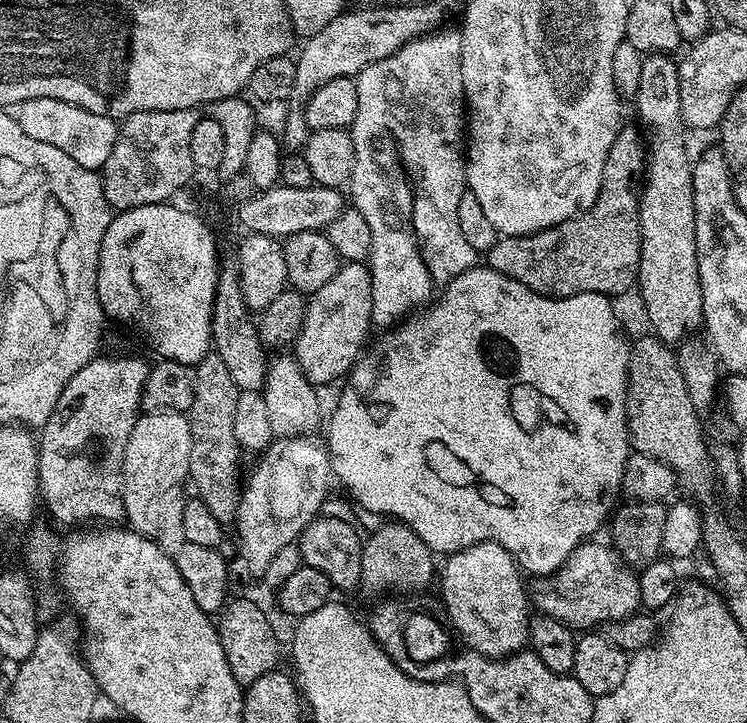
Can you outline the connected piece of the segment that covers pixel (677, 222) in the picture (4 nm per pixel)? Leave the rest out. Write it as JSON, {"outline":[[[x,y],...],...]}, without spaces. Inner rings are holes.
{"outline":[[[654,52],[644,56],[638,94],[634,98],[640,115],[639,127],[646,133],[646,171],[642,177],[640,194],[640,275],[638,289],[648,324],[657,338],[669,346],[679,345],[701,331],[704,323],[702,282],[699,281],[699,258],[696,255],[694,234],[694,194],[692,193],[692,165],[688,148],[684,145],[686,125],[680,117],[678,98],[679,63],[671,55]]]}

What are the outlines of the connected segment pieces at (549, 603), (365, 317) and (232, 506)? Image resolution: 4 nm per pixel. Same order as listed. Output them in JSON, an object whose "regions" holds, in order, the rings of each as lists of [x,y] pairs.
{"regions":[[[[582,542],[570,554],[570,558],[566,558],[566,562],[562,562],[562,566],[557,572],[552,572],[549,576],[539,577],[535,581],[536,585],[531,585],[530,600],[534,605],[537,613],[549,616],[550,618],[558,618],[558,622],[562,622],[567,628],[573,630],[592,630],[601,624],[607,625],[614,620],[625,620],[627,616],[637,615],[640,603],[640,577],[633,569],[629,568],[615,548],[604,544],[592,544],[596,542]]],[[[341,263],[338,274],[307,297],[302,330],[294,345],[294,355],[302,374],[313,386],[343,381],[369,343],[372,322],[372,291],[367,263]]],[[[215,354],[205,356],[194,371],[194,402],[186,413],[192,431],[188,475],[190,484],[196,487],[195,495],[206,502],[210,514],[214,514],[220,524],[228,526],[236,519],[242,491],[242,480],[239,480],[242,449],[234,438],[234,409],[240,389],[234,386],[234,378],[230,378],[222,358]]]]}

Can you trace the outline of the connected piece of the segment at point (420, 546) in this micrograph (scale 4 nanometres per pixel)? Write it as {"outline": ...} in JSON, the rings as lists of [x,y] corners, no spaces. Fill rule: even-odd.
{"outline":[[[384,522],[384,525],[373,534],[372,537],[365,539],[360,545],[360,582],[359,587],[365,588],[368,592],[384,592],[380,594],[416,594],[428,583],[433,583],[434,568],[432,572],[432,559],[434,553],[431,548],[418,538],[418,534],[403,522]]]}

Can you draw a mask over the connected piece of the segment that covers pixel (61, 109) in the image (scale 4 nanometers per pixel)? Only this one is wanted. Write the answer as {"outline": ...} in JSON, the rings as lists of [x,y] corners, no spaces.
{"outline":[[[58,98],[27,100],[15,109],[14,115],[22,130],[30,134],[30,138],[38,138],[38,142],[66,150],[66,154],[70,154],[70,158],[74,158],[78,166],[103,169],[106,158],[110,158],[114,150],[118,124],[111,116],[90,114],[90,110],[82,110],[70,102],[58,102]]]}

